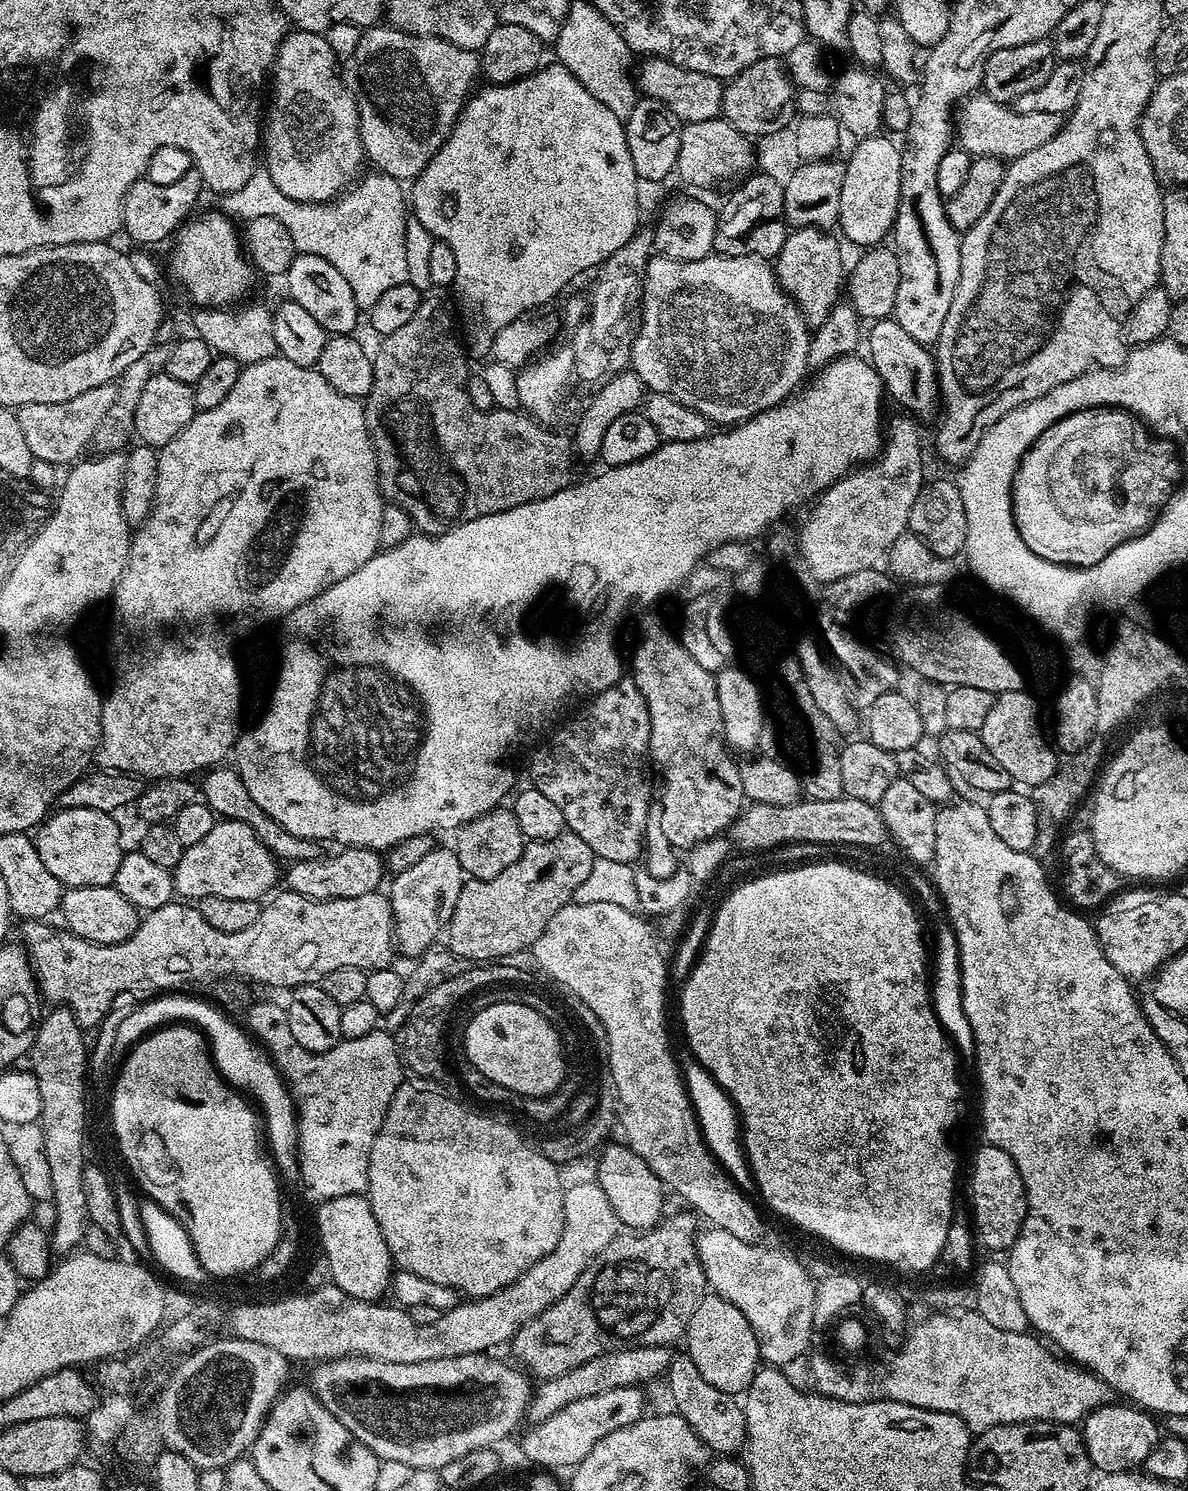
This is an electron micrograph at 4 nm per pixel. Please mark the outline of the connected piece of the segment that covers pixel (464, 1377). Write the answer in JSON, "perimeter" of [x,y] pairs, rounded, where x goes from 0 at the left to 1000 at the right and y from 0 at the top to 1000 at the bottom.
{"perimeter":[[[403,907],[402,908],[392,908],[386,911],[369,911],[362,913],[322,913],[318,911],[311,909],[289,909],[284,912],[270,912],[265,915],[263,920],[263,928],[261,928],[261,934],[266,938],[291,956],[293,961],[304,968],[307,968],[316,977],[320,979],[331,979],[332,981],[342,981],[342,983],[348,985],[366,985],[368,986],[375,985],[382,978],[389,978],[389,975],[396,975],[396,973],[403,971],[413,971],[420,969],[420,966],[424,966],[438,955],[438,952],[442,952],[444,946],[444,941],[448,939],[449,933],[449,926],[446,925],[444,920],[439,919],[434,914],[423,915],[421,912],[417,912],[417,909]]]}

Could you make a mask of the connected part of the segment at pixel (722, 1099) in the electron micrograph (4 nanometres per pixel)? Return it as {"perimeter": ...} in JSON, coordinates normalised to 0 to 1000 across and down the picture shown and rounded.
{"perimeter":[[[578,704],[573,705],[571,708],[573,722],[576,724],[579,736],[582,740],[586,751],[589,754],[589,758],[593,762],[593,767],[598,771],[599,775],[606,780],[606,783],[615,789],[624,799],[631,799],[636,797],[636,792],[633,791],[632,783],[630,783],[629,776],[625,768],[625,755],[622,752],[622,746],[619,740],[604,728],[599,721],[586,711],[586,708]]]}

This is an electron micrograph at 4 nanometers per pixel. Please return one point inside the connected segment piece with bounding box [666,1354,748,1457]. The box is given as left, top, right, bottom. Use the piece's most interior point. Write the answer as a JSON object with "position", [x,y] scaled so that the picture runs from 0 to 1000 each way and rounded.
{"position":[604,951]}

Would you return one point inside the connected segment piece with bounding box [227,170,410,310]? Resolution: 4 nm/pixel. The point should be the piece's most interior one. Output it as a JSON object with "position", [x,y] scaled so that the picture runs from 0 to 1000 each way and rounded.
{"position":[305,156]}

